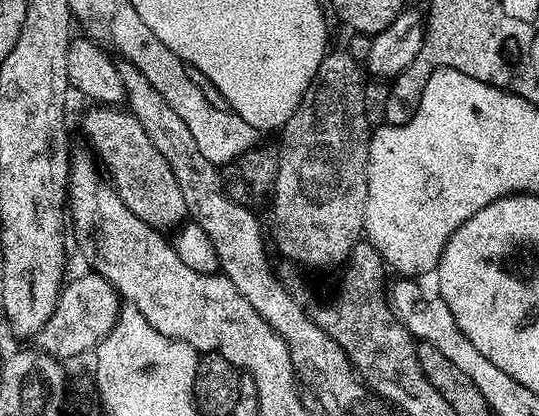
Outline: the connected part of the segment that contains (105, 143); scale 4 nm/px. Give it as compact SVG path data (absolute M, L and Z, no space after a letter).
M96 105L84 117L84 133L112 188L138 219L153 229L172 231L188 217L186 199L182 199L182 187L178 187L170 163L158 155L158 147L150 143L146 131L142 131L142 123L130 111Z

